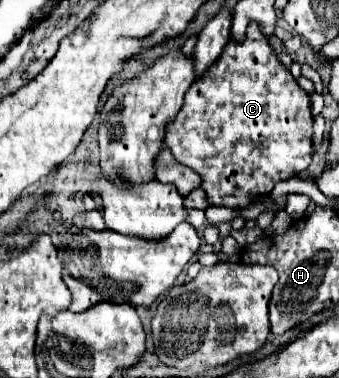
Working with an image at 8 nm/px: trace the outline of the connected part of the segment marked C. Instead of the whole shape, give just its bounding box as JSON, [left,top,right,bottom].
[166,24,312,208]

